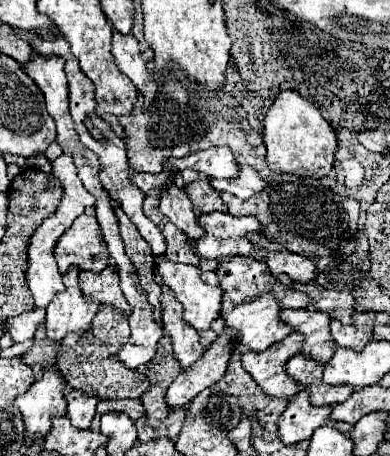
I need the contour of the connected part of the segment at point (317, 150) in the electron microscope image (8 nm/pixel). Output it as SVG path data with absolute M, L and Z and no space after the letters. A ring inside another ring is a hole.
M281 91L265 113L263 143L267 147L267 163L271 171L313 179L329 175L337 149L337 137L327 119L323 119L319 109L315 109L313 103L309 103L297 91Z

